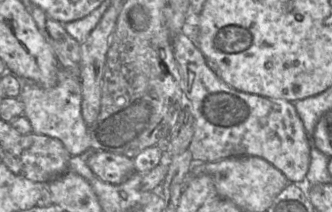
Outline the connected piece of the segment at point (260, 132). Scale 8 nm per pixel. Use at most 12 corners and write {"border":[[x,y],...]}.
{"border":[[173,37],[195,163],[261,157],[305,185],[293,102],[232,88]]}

